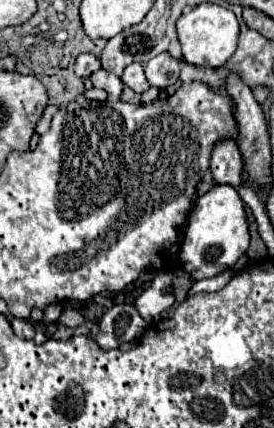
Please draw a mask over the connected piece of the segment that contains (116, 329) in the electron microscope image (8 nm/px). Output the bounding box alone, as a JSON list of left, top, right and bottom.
[96,304,146,350]

